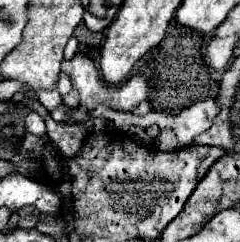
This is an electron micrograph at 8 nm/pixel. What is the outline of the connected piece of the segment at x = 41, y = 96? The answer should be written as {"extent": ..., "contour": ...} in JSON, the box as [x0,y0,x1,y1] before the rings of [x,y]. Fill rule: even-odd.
{"extent":[32,90,62,112],"contour":[[[32,90],[32,94],[36,96],[36,100],[48,110],[52,112],[56,106],[62,104],[62,96],[60,92],[48,92],[48,90]]]}

